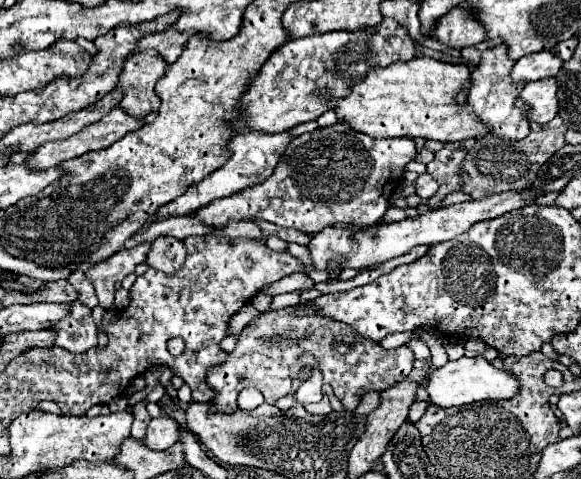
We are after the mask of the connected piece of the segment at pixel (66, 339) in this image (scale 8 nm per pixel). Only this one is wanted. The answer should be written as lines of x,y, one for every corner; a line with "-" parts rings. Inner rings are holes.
78,300
72,302
70,314
52,326
56,330
56,346
64,350
72,350
74,354
82,354
96,346
96,324
92,320
90,308
80,304

